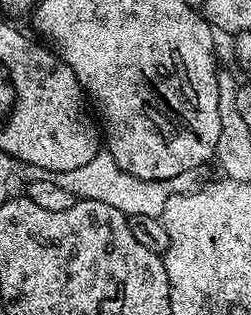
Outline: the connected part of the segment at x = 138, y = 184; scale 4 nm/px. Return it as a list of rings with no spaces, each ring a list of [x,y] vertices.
[[[100,151],[92,159],[88,159],[88,163],[84,163],[84,167],[76,167],[76,171],[53,173],[44,167],[28,165],[25,166],[24,177],[26,181],[48,179],[59,187],[64,187],[64,191],[72,191],[72,195],[76,199],[108,203],[108,207],[116,207],[116,211],[126,214],[127,217],[132,215],[161,217],[168,199],[203,189],[204,186],[209,185],[212,180],[210,168],[209,164],[205,164],[200,167],[192,167],[192,171],[184,171],[172,179],[145,181],[144,179],[136,179],[136,175],[125,173],[116,163],[116,159],[112,159],[110,152]]]

